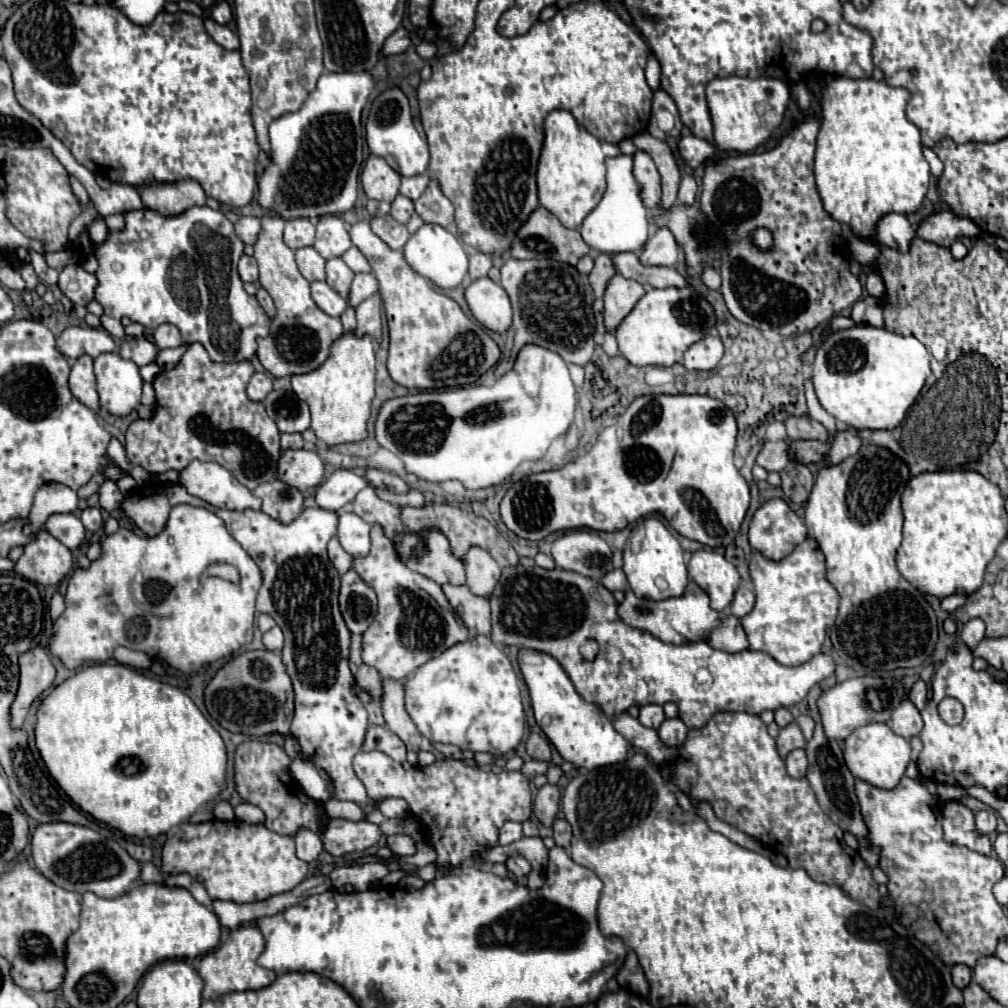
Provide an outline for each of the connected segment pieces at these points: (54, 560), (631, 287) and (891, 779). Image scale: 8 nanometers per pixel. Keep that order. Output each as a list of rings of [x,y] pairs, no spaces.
[[[46,530],[26,544],[24,554],[16,562],[16,574],[42,586],[56,586],[72,568],[72,552]]]
[[[616,274],[604,294],[604,326],[614,332],[644,294],[644,286]]]
[[[874,722],[870,726],[864,726],[862,730],[854,730],[854,734],[850,734],[850,738],[846,738],[844,762],[850,768],[850,772],[854,774],[854,778],[864,780],[882,790],[894,790],[900,784],[900,780],[908,768],[910,744],[902,736],[896,736],[888,724]]]

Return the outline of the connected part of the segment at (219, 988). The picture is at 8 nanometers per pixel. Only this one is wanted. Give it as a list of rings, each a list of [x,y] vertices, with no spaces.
[[[246,924],[246,926],[240,926],[240,928],[232,930],[228,940],[224,944],[220,944],[216,950],[212,950],[210,954],[206,954],[202,958],[202,962],[200,962],[198,974],[206,982],[202,998],[204,1000],[214,1000],[220,994],[228,994],[228,992],[258,990],[258,988],[270,986],[274,982],[276,974],[272,970],[260,968],[256,964],[256,960],[262,954],[262,950],[264,950],[264,936],[254,924]]]

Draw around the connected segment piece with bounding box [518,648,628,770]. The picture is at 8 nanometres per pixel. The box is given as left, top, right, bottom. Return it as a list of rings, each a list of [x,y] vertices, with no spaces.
[[[520,648],[518,664],[530,690],[534,718],[538,726],[542,726],[542,720],[546,716],[550,718],[550,724],[542,730],[564,760],[572,762],[578,768],[588,768],[588,770],[626,760],[628,742],[614,730],[612,722],[602,714],[602,710],[598,710],[598,706],[588,704],[578,696],[568,674],[552,656],[530,648]]]

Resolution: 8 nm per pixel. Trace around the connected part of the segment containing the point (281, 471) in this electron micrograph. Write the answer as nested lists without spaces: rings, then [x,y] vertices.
[[[284,450],[276,478],[300,492],[316,488],[324,478],[324,462],[312,450]]]

